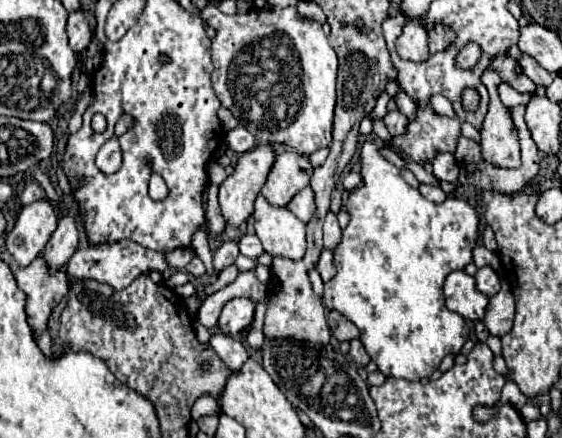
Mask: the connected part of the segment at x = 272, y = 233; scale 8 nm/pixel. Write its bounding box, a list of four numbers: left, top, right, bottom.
[254,195,306,261]

